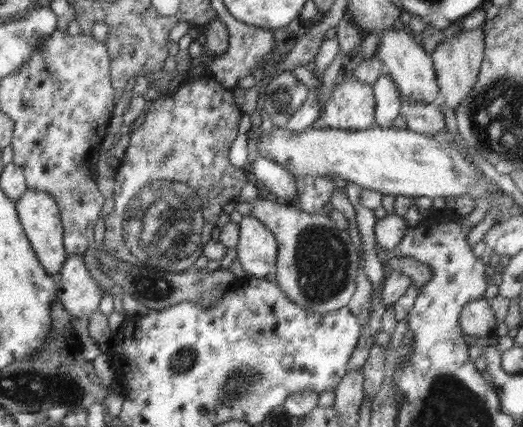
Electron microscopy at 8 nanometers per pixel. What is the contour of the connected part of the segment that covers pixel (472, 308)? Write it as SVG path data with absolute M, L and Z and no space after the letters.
M488 298L470 301L459 317L459 326L463 334L484 338L495 334L497 322Z

